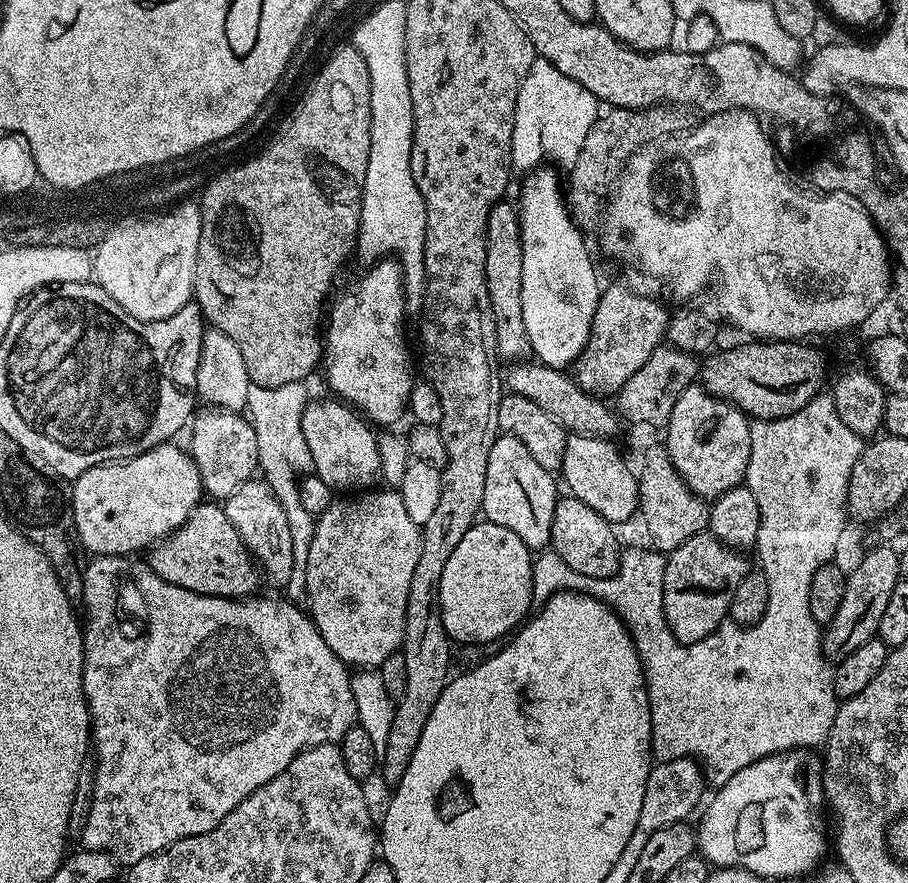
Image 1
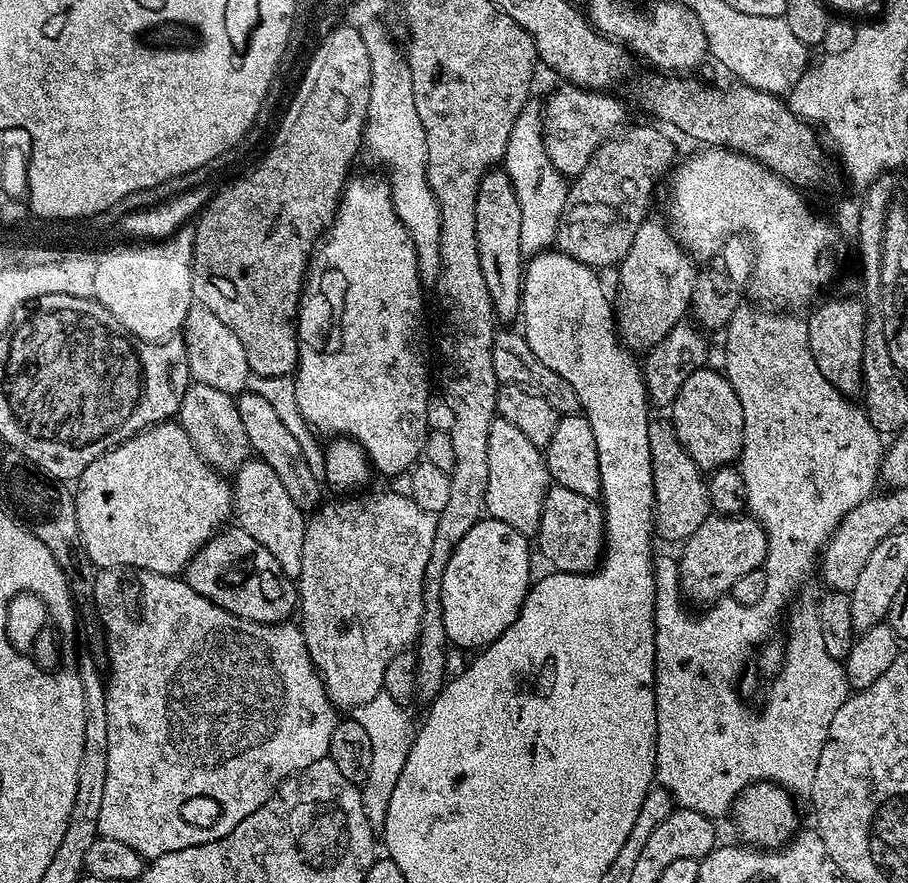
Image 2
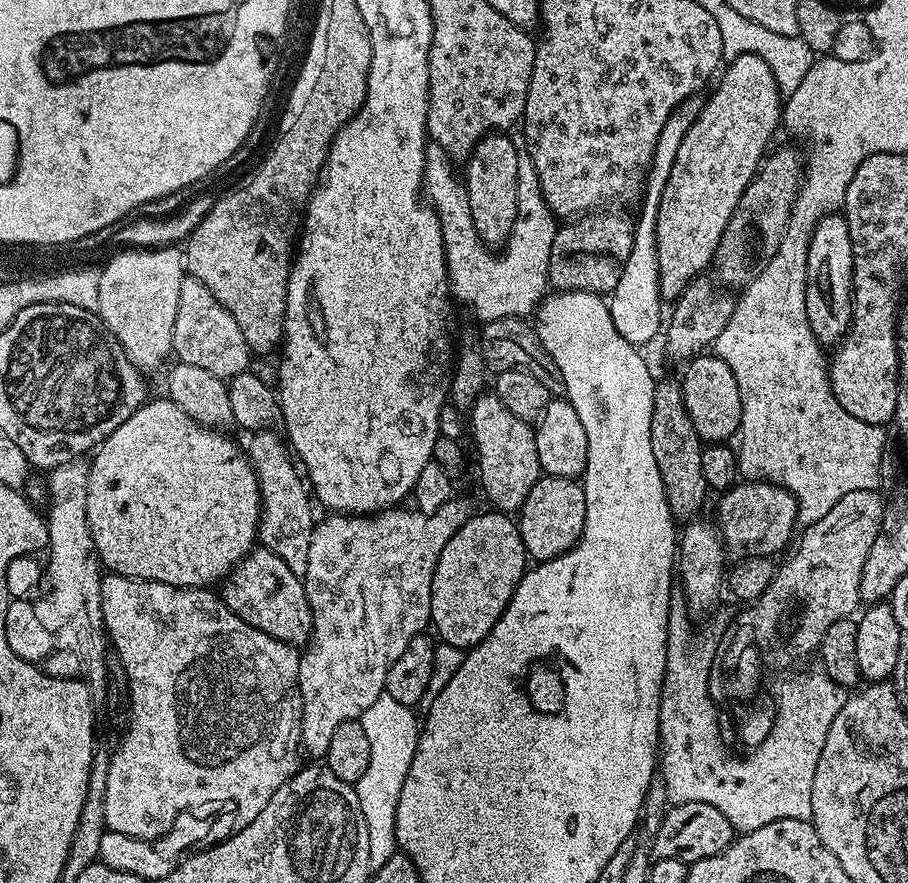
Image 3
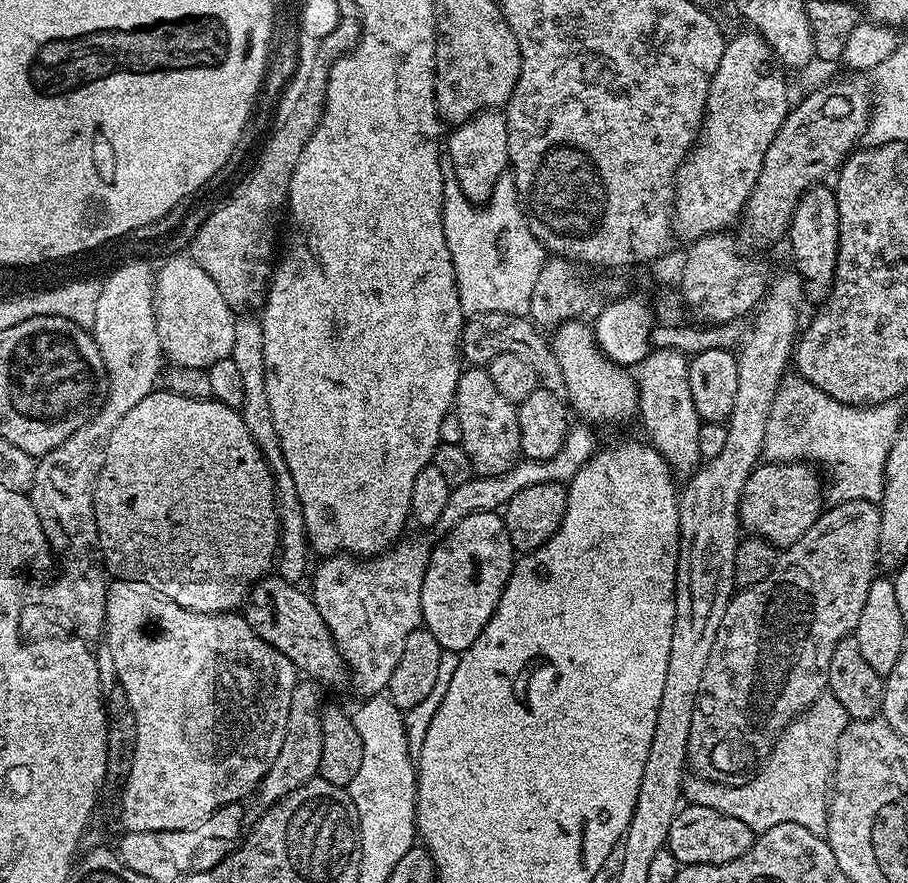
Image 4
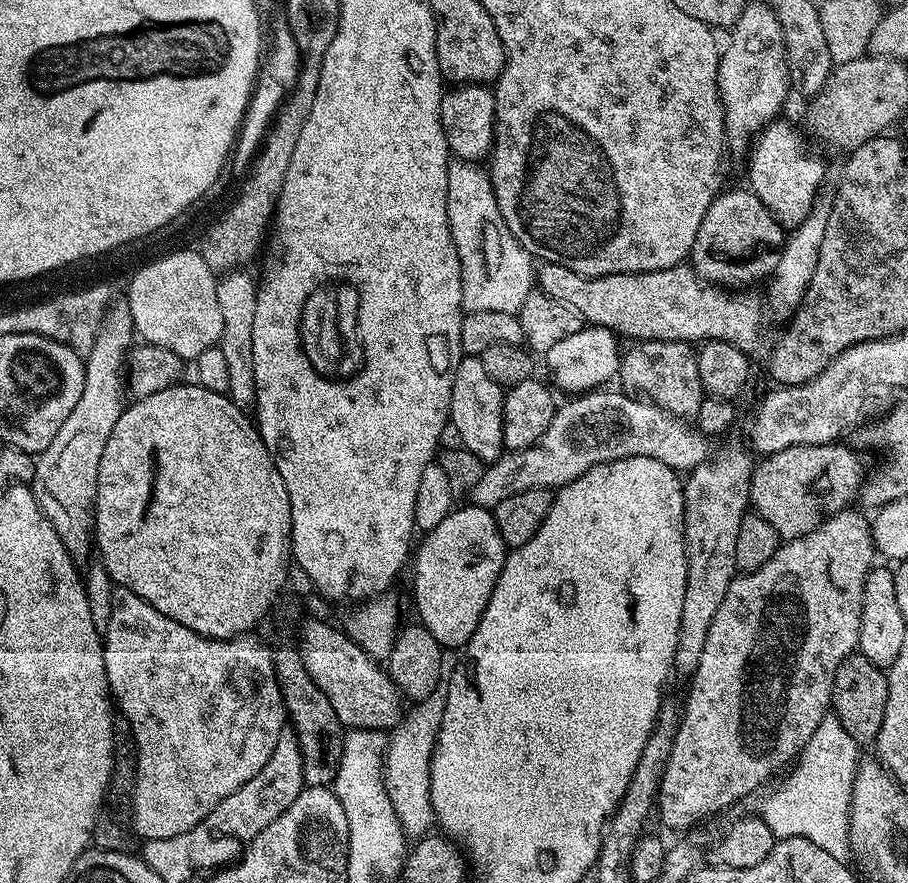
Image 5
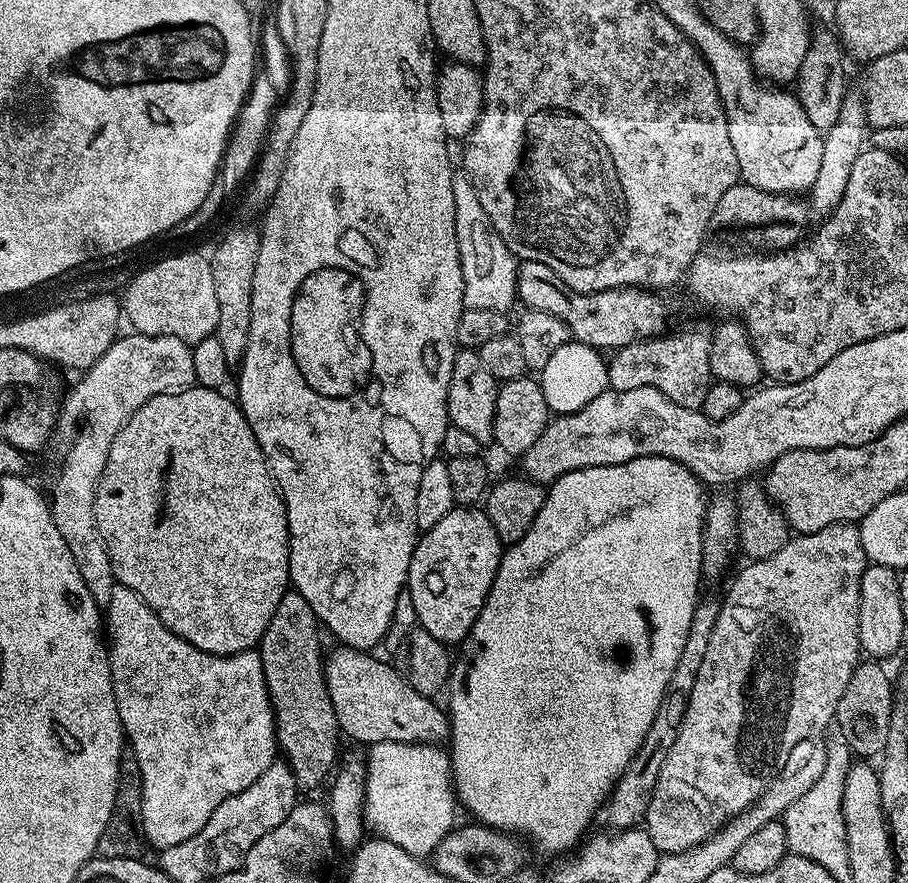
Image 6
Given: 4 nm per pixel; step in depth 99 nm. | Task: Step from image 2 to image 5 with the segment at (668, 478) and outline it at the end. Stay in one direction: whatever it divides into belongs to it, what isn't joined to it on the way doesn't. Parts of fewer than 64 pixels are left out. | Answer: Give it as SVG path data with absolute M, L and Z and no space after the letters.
M646 340L631 347L620 361L619 387L625 393L652 401L671 416L695 418L706 395L702 378L698 378L697 349L682 340Z

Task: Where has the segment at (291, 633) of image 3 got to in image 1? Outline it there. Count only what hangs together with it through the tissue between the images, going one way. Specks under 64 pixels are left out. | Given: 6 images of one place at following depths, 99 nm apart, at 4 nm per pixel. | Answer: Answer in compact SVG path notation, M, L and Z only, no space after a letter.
M216 502L208 503L197 504L178 530L152 545L146 563L158 578L198 594L228 596L232 600L251 597L262 581L262 573L223 507Z

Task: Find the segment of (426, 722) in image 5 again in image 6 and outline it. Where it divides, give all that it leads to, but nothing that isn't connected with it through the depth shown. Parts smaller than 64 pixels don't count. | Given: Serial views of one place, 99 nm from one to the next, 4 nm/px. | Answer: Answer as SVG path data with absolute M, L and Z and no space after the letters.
M406 742L373 744L367 752L364 778L364 814L367 823L371 827L373 824L383 839L402 846L406 854L431 857L432 851L457 823L458 804L454 799L449 753L434 744Z

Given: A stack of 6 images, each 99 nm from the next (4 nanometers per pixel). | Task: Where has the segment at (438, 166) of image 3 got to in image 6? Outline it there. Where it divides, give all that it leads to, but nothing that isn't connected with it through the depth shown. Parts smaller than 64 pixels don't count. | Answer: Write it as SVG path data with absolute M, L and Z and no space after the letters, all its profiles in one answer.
M453 175L452 189L454 190L454 226L464 279L464 306L474 310L498 310L507 313L508 307L512 303L515 305L518 300L516 295L518 261L506 246L506 242L502 242L502 238L494 230L467 176Z

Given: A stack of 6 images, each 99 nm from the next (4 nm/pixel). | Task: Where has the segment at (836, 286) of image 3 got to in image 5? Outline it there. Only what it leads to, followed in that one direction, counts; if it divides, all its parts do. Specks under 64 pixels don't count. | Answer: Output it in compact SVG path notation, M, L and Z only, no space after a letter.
M784 118L769 124L755 137L748 158L747 187L776 215L781 228L796 229L808 217L816 197L825 187L823 162L808 149L799 130Z

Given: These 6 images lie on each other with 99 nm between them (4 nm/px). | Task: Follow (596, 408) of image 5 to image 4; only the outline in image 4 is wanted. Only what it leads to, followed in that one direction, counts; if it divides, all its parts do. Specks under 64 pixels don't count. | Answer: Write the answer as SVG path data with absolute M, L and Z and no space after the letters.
M573 423L569 427L566 442L562 442L562 450L558 450L558 454L552 458L545 460L521 459L506 474L498 476L473 475L470 482L453 488L450 498L446 498L446 507L442 510L442 518L438 518L438 522L434 525L435 531L447 534L454 526L458 526L458 522L462 522L462 518L466 518L470 514L500 512L504 505L510 502L510 498L514 498L514 494L518 494L518 490L526 490L526 486L538 486L538 482L564 484L572 481L578 474L578 470L582 470L586 461L591 460L598 451L595 434L587 428L587 426L589 427L587 423L584 424Z

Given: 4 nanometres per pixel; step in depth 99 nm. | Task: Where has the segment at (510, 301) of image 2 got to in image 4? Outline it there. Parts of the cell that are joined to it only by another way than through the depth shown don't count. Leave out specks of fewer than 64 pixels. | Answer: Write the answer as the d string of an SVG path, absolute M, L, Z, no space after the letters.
M485 110L471 116L464 124L457 124L451 129L448 140L446 136L446 156L450 167L462 186L462 194L472 204L483 206L492 198L494 186L510 168L508 162L508 127L503 111Z

